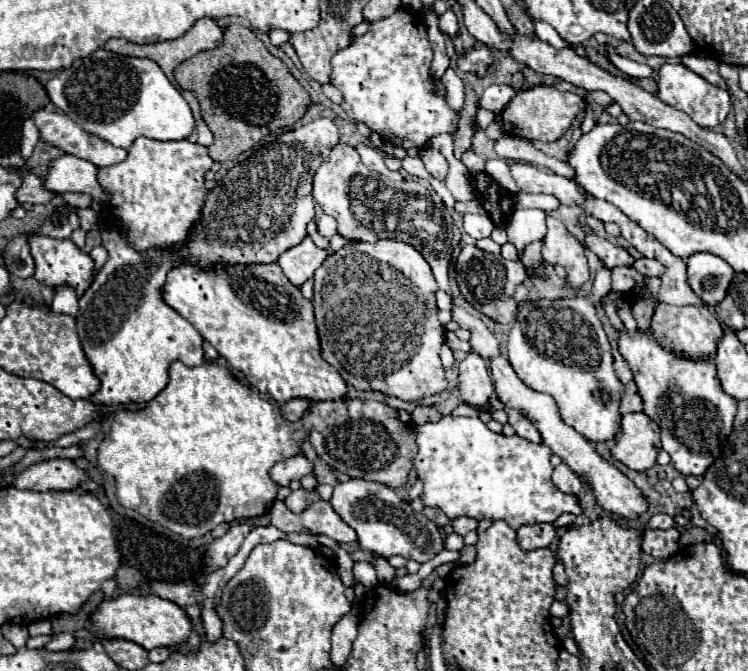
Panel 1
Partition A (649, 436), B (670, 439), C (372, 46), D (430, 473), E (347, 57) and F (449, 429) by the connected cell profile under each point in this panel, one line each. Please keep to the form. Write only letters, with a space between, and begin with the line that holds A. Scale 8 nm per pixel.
A
B
C E
D F

